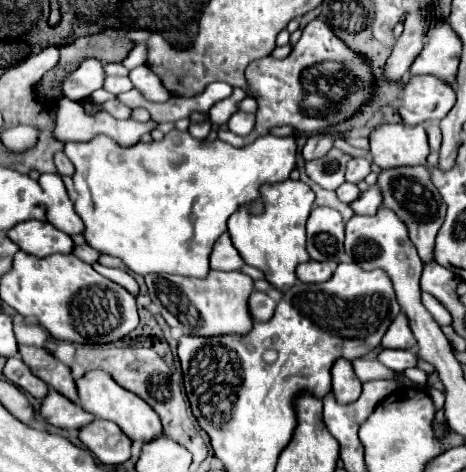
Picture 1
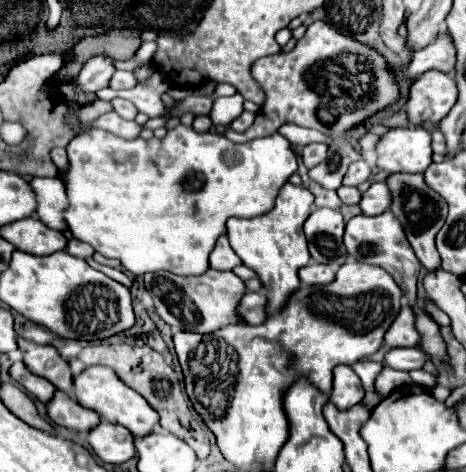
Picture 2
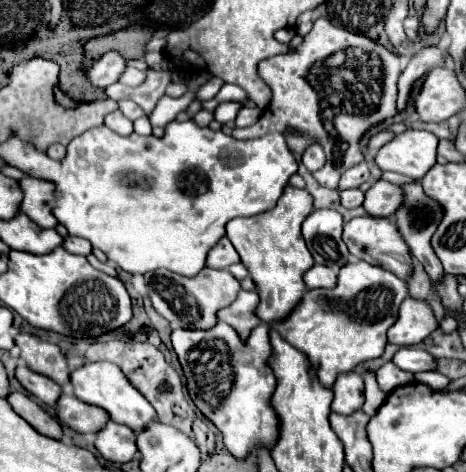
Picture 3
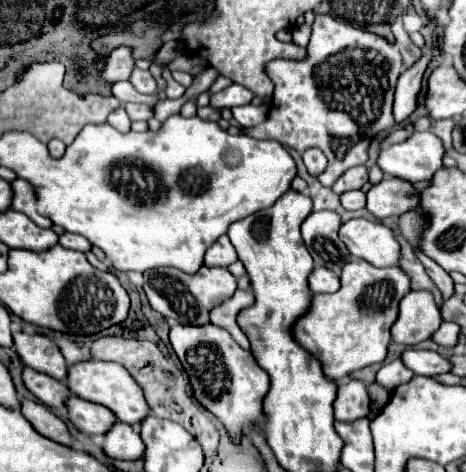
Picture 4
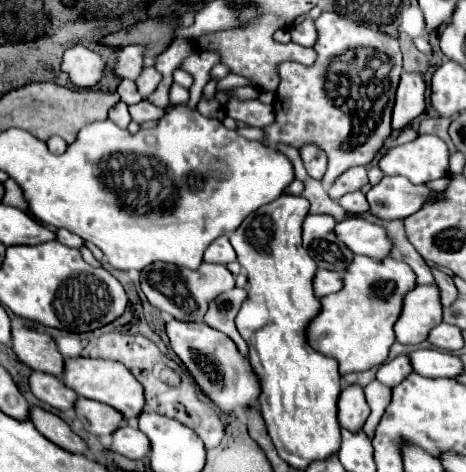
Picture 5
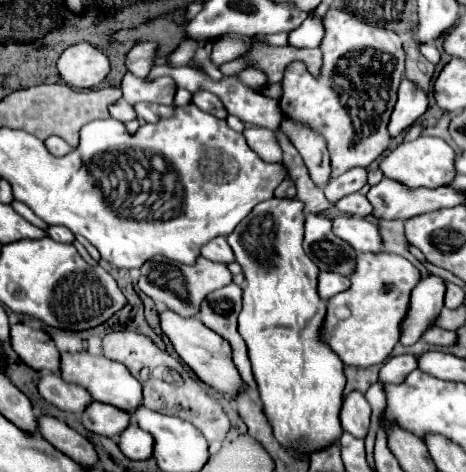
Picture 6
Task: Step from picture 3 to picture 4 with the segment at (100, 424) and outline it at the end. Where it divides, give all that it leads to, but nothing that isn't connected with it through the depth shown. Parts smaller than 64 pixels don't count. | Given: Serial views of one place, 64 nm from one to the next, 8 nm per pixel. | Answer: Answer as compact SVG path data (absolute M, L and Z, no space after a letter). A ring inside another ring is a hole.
M70 396L66 406L70 412L70 422L88 436L104 434L116 422L116 414L112 410L108 410L102 404L82 400L78 396Z

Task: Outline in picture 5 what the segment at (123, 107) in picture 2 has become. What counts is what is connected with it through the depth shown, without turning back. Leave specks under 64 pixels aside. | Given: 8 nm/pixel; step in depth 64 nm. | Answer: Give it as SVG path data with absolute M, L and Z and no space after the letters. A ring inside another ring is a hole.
M142 100L134 106L130 106L130 114L132 114L132 120L142 124L142 122L148 122L148 120L160 120L166 114L166 110L150 104L148 100Z

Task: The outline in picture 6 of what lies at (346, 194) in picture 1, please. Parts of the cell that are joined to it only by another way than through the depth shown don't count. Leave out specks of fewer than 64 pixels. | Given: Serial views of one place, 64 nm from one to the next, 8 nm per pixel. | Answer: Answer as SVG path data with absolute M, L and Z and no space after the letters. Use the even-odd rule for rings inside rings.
M354 192L350 196L344 196L342 200L338 200L336 204L336 210L340 212L346 212L346 214L352 214L352 216L360 216L360 218L366 218L372 214L372 204L368 202L366 196L362 196L360 192Z

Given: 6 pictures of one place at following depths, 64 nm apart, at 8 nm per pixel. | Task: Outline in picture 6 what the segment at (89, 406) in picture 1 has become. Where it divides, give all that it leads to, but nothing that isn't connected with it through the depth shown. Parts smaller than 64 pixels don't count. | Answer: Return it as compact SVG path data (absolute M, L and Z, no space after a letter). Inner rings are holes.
M62 352L60 356L60 376L66 382L72 384L80 384L84 386L94 400L104 402L104 404L112 404L124 412L134 412L140 402L142 402L142 386L134 380L134 376L128 372L128 368L120 362L114 362L106 356L94 356L90 352Z

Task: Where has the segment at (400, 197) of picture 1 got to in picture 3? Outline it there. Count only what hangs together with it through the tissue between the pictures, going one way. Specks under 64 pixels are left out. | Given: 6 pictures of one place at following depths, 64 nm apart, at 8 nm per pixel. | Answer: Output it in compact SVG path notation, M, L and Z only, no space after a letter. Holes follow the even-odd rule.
M404 184L404 204L400 206L400 210L396 212L396 226L398 226L398 232L402 234L404 242L408 244L410 252L414 258L418 258L422 262L422 266L426 268L428 276L432 280L442 280L444 278L444 270L442 270L442 264L440 260L436 258L432 246L430 246L430 238L436 230L436 226L440 224L442 220L442 206L438 202L434 202L432 198L428 198L422 190L420 184Z

